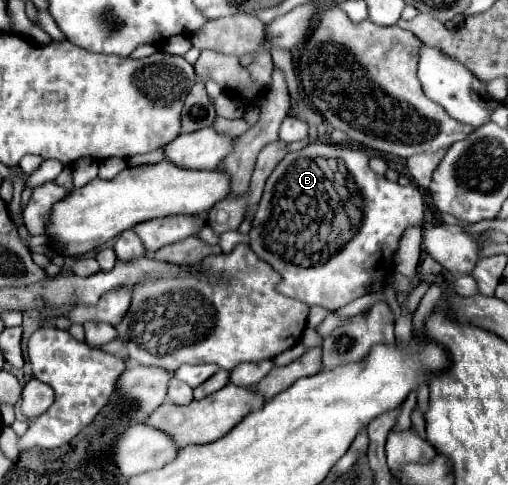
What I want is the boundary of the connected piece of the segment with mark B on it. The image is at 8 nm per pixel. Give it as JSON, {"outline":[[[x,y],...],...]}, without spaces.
{"outline":[[[312,141],[304,149],[288,153],[266,181],[264,195],[252,221],[250,247],[282,275],[276,287],[282,295],[310,307],[320,305],[334,311],[366,295],[374,281],[384,279],[392,271],[392,257],[402,233],[410,225],[420,225],[422,217],[424,199],[418,187],[402,187],[386,177],[378,177],[368,167],[368,155],[364,151]]]}

